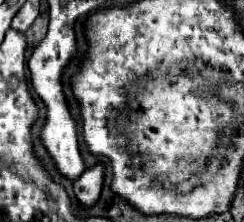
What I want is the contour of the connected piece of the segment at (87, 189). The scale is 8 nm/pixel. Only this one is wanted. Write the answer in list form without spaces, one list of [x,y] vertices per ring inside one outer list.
[[[96,163],[94,167],[86,169],[76,181],[74,181],[74,193],[80,203],[94,205],[94,201],[100,197],[104,181],[104,165]]]

